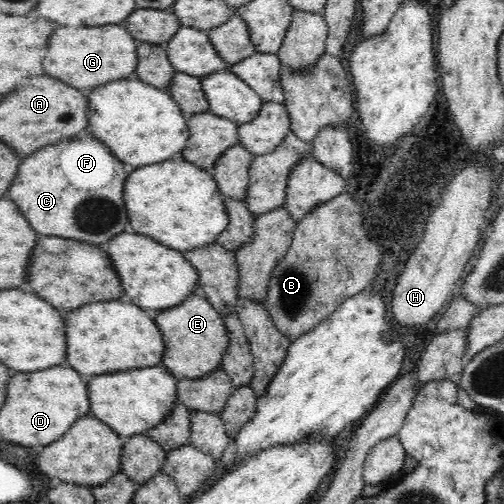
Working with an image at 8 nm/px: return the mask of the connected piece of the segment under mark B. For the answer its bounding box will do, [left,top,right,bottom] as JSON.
[265,190,383,340]

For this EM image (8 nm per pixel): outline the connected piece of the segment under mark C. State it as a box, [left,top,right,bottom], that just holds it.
[5,140,130,247]

